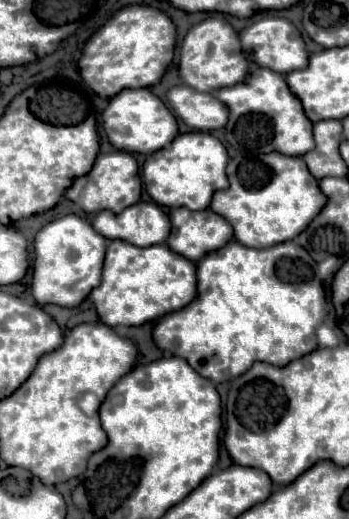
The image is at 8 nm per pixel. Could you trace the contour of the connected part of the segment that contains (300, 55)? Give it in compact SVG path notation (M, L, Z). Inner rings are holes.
M264 17L252 23L248 29L240 33L240 41L244 51L252 51L252 61L256 65L268 67L276 73L286 75L292 69L304 69L304 65L308 65L308 51L306 51L304 39L300 31L284 17Z

